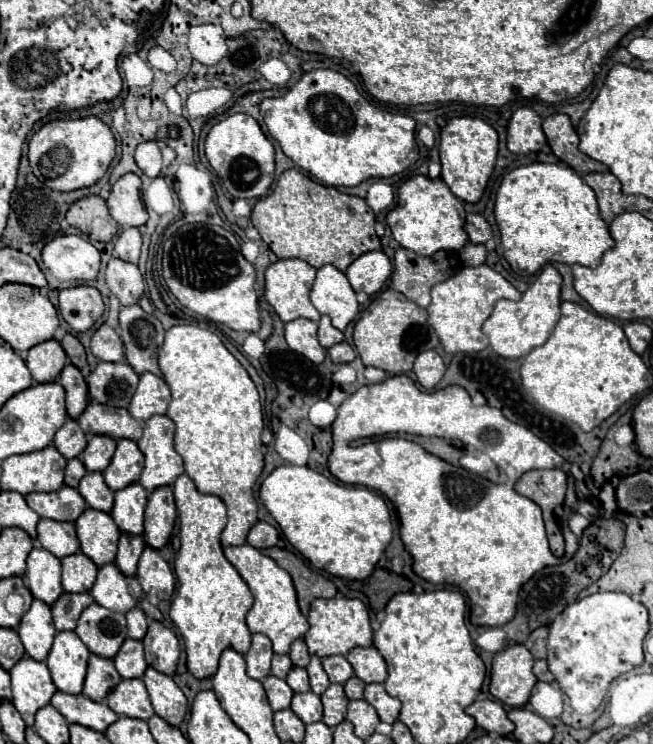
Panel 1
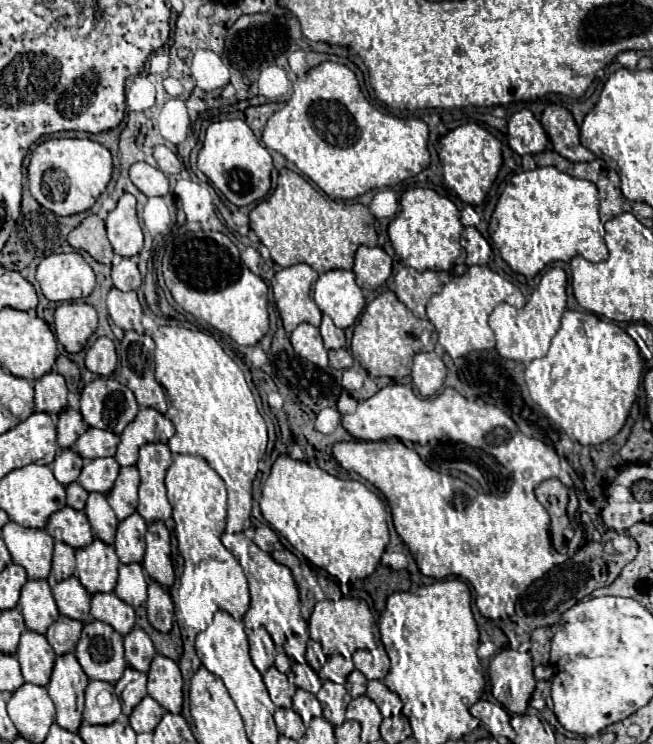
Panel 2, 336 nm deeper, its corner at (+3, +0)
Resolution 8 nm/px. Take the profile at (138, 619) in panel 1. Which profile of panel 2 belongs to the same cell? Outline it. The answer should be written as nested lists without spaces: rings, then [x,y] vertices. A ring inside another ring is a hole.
[[[134,628],[132,632],[128,632],[128,636],[124,636],[124,648],[126,648],[126,662],[140,672],[148,672],[156,648],[142,628]]]

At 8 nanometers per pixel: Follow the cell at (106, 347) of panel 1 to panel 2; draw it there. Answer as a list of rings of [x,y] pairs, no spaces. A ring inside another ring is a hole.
[[[100,336],[86,350],[86,368],[96,376],[110,376],[116,370],[116,364],[118,364],[116,346],[108,336]]]

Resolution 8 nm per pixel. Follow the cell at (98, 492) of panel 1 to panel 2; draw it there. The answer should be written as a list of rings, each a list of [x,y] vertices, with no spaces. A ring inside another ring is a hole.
[[[90,492],[84,512],[86,512],[86,516],[88,516],[90,524],[92,524],[94,536],[104,540],[106,544],[112,544],[118,520],[116,520],[116,514],[112,512],[112,508],[108,506],[106,496],[98,494],[98,492]]]

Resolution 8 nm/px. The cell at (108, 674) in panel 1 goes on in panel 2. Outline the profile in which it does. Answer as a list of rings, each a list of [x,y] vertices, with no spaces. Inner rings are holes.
[[[90,680],[86,688],[84,724],[110,724],[122,714],[122,704],[114,692],[114,684],[102,680]]]

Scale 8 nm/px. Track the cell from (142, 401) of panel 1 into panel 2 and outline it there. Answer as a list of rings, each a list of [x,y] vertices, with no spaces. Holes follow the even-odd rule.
[[[140,408],[136,420],[128,424],[122,432],[118,444],[116,460],[120,466],[134,466],[138,460],[138,450],[146,442],[168,442],[174,436],[174,424],[154,408]]]

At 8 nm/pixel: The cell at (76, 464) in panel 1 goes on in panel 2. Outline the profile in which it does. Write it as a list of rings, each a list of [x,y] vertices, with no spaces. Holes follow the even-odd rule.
[[[78,482],[68,484],[66,494],[68,494],[68,506],[72,506],[72,508],[76,508],[76,510],[84,510],[84,504],[86,504],[88,492],[84,492],[84,488],[80,488]]]

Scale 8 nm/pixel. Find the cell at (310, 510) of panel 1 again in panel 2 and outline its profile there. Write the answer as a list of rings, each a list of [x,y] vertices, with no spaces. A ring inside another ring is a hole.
[[[286,454],[278,456],[278,460],[272,464],[272,472],[262,486],[260,508],[262,516],[272,524],[276,532],[280,532],[316,568],[326,570],[342,584],[370,576],[380,564],[380,556],[388,544],[386,508],[374,492],[370,492],[362,482],[340,480],[318,466],[310,466],[302,460],[292,460]]]

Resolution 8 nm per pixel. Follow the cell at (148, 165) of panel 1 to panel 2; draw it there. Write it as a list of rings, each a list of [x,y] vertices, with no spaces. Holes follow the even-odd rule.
[[[136,162],[130,166],[130,180],[146,194],[146,196],[164,196],[168,194],[168,178],[162,170],[146,164]]]

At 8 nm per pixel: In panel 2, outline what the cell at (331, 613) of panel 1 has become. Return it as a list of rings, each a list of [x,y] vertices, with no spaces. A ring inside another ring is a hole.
[[[342,598],[338,602],[332,600],[322,600],[314,606],[312,616],[308,620],[308,630],[310,630],[310,638],[314,642],[322,644],[324,654],[334,656],[334,654],[344,654],[344,652],[354,652],[358,648],[376,648],[374,642],[374,618],[372,612],[368,608],[368,604],[364,600],[356,602],[352,598]]]

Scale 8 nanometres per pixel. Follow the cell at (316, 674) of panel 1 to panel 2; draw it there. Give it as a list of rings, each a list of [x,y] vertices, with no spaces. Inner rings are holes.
[[[311,639],[307,642],[306,660],[316,672],[318,672],[326,662],[326,656],[322,651],[321,645]]]

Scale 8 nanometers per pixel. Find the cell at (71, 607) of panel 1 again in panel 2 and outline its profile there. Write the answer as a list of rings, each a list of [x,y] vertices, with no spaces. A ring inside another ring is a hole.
[[[60,616],[46,632],[46,640],[50,642],[50,646],[54,648],[56,654],[64,654],[64,652],[70,652],[74,650],[78,638],[80,638],[80,632],[82,632],[82,626],[80,620],[72,620],[68,616]]]

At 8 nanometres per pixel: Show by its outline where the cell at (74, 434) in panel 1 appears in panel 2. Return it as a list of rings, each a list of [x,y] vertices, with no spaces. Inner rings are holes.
[[[60,448],[58,456],[52,462],[52,472],[62,486],[76,482],[80,468],[82,468],[82,456],[78,452],[74,452],[72,448]]]

